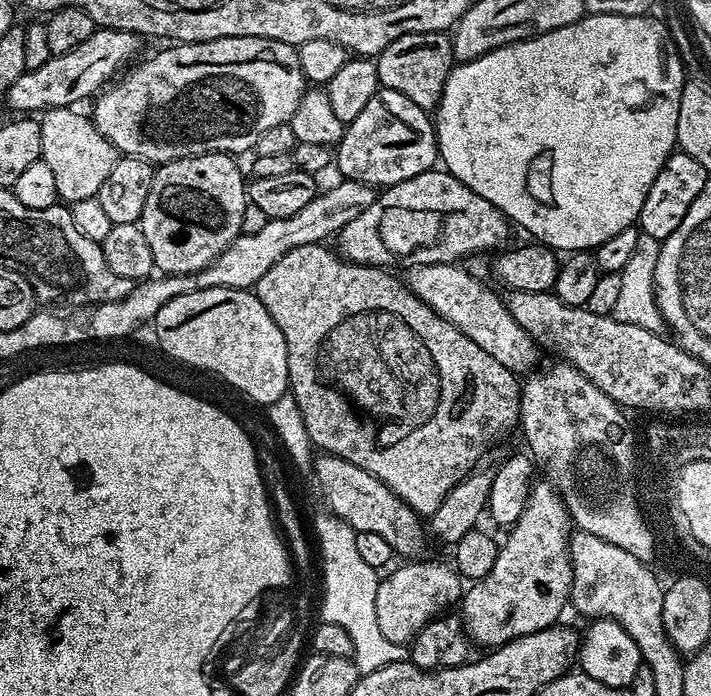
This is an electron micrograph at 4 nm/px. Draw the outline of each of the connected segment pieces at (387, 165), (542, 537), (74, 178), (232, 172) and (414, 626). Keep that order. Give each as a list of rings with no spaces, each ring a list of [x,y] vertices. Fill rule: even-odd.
[[[381,87],[377,88],[374,98],[366,102],[362,114],[358,114],[354,122],[347,124],[344,136],[334,152],[334,168],[341,172],[339,175],[343,179],[371,184],[377,190],[386,189],[398,182],[406,182],[406,178],[414,178],[423,172],[431,172],[435,165],[432,163],[437,163],[437,160],[436,126],[433,117],[425,109],[414,106],[410,98],[398,94],[398,90]]]
[[[550,482],[533,483],[532,493],[530,498],[526,502],[526,510],[522,510],[522,518],[518,518],[516,524],[511,525],[507,529],[508,537],[502,540],[500,544],[500,553],[498,558],[494,562],[494,567],[490,569],[490,574],[486,574],[486,578],[469,583],[466,591],[462,596],[462,605],[464,604],[464,612],[462,611],[462,619],[464,622],[464,631],[468,633],[469,640],[473,645],[484,647],[484,650],[491,650],[498,648],[500,645],[510,642],[514,638],[519,636],[525,636],[526,634],[534,634],[538,630],[546,630],[553,627],[557,623],[556,620],[564,612],[564,607],[567,609],[570,604],[570,597],[572,594],[572,555],[568,553],[568,541],[570,539],[570,517],[568,515],[568,507],[564,505],[564,501],[560,499],[559,492]]]
[[[75,107],[50,108],[39,117],[42,130],[40,159],[54,170],[54,183],[58,185],[60,200],[71,206],[82,199],[99,197],[102,182],[110,178],[118,153],[105,136],[96,129],[91,115],[84,116]]]
[[[211,152],[210,154],[202,154],[201,156],[187,156],[181,160],[171,160],[168,164],[159,165],[154,174],[154,182],[150,186],[150,194],[146,197],[146,206],[142,206],[142,214],[139,218],[139,226],[142,234],[146,234],[146,243],[150,245],[150,254],[154,254],[154,262],[156,268],[161,273],[170,276],[189,276],[195,272],[202,271],[206,266],[213,264],[223,252],[232,245],[242,234],[240,227],[242,226],[242,214],[249,204],[248,189],[246,187],[246,179],[240,173],[240,168],[235,164],[233,157],[226,152]]]
[[[404,562],[401,568],[393,567],[387,573],[389,576],[381,579],[378,598],[374,598],[374,610],[378,610],[378,627],[382,629],[382,634],[386,634],[390,642],[402,645],[407,645],[428,623],[451,609],[448,607],[462,596],[462,577],[455,567],[416,563],[420,562]]]

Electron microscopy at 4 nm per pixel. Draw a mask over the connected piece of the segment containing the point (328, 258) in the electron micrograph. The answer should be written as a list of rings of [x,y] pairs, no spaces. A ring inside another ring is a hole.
[[[324,244],[298,246],[290,250],[290,254],[282,254],[266,274],[254,286],[256,297],[266,306],[266,314],[274,318],[278,330],[282,330],[282,338],[286,338],[288,351],[288,387],[290,395],[296,399],[298,410],[302,414],[302,422],[306,422],[308,437],[321,453],[337,456],[346,462],[354,462],[362,470],[374,474],[406,506],[410,506],[421,517],[427,518],[442,506],[446,494],[468,477],[468,473],[477,467],[476,464],[484,456],[484,451],[495,440],[500,440],[511,428],[515,429],[520,423],[520,389],[522,387],[518,376],[502,366],[497,359],[492,358],[482,350],[477,343],[466,338],[462,330],[458,330],[446,318],[442,318],[422,298],[418,298],[408,288],[403,279],[391,276],[391,271],[371,264],[353,264],[332,252]]]

